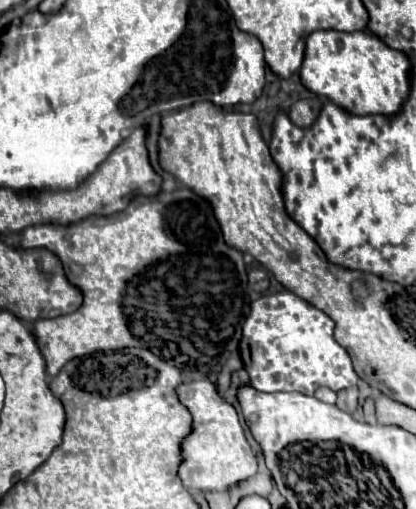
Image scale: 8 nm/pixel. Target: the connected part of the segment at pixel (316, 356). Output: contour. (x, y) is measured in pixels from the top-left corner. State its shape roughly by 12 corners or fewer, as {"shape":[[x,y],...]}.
{"shape":[[262,295],[240,355],[262,393],[358,383],[334,321]]}

